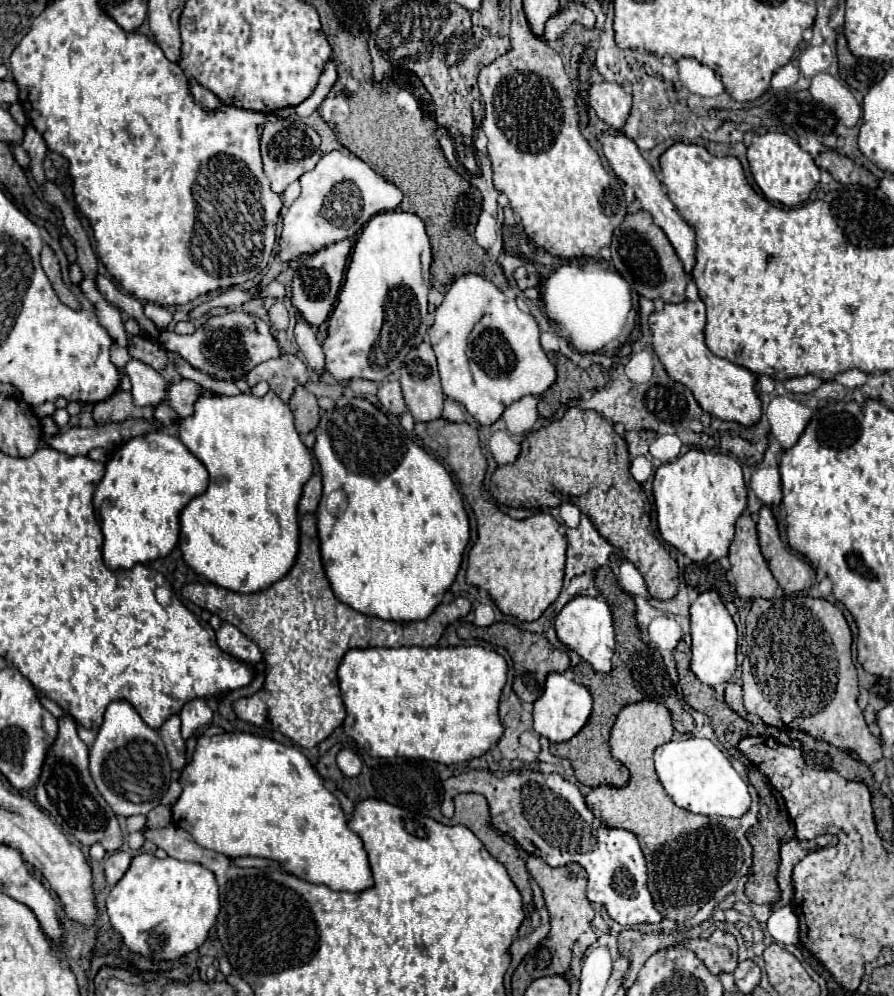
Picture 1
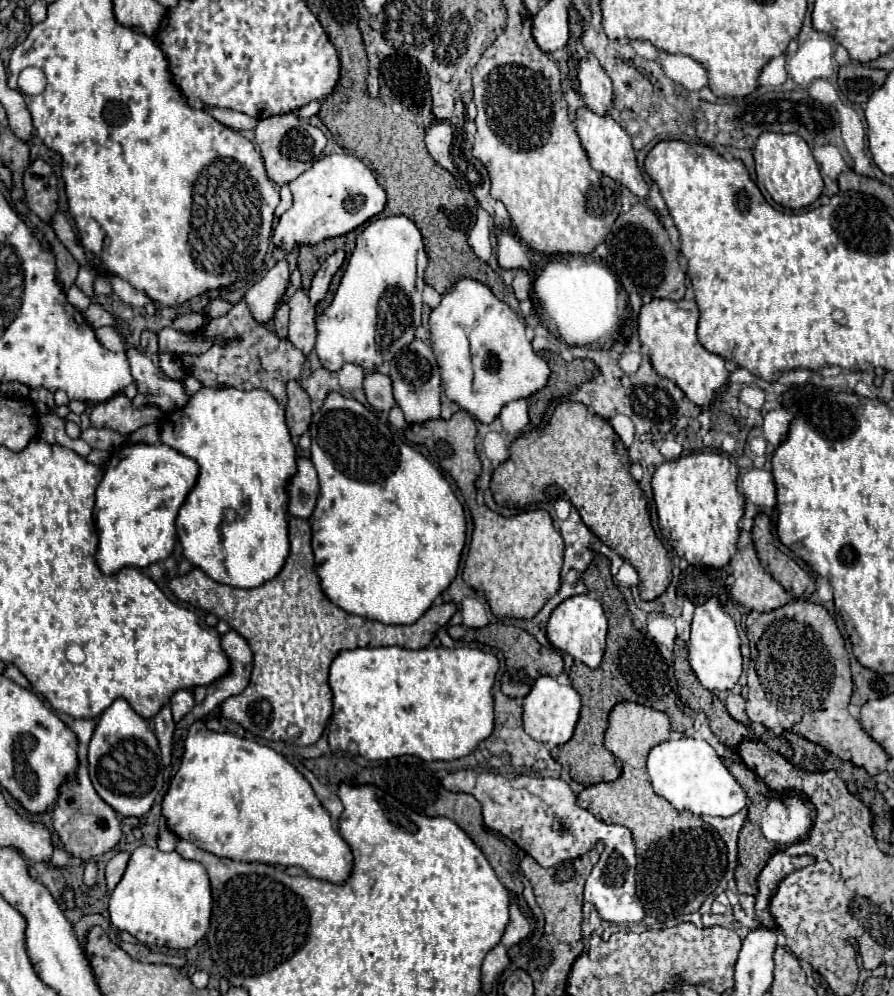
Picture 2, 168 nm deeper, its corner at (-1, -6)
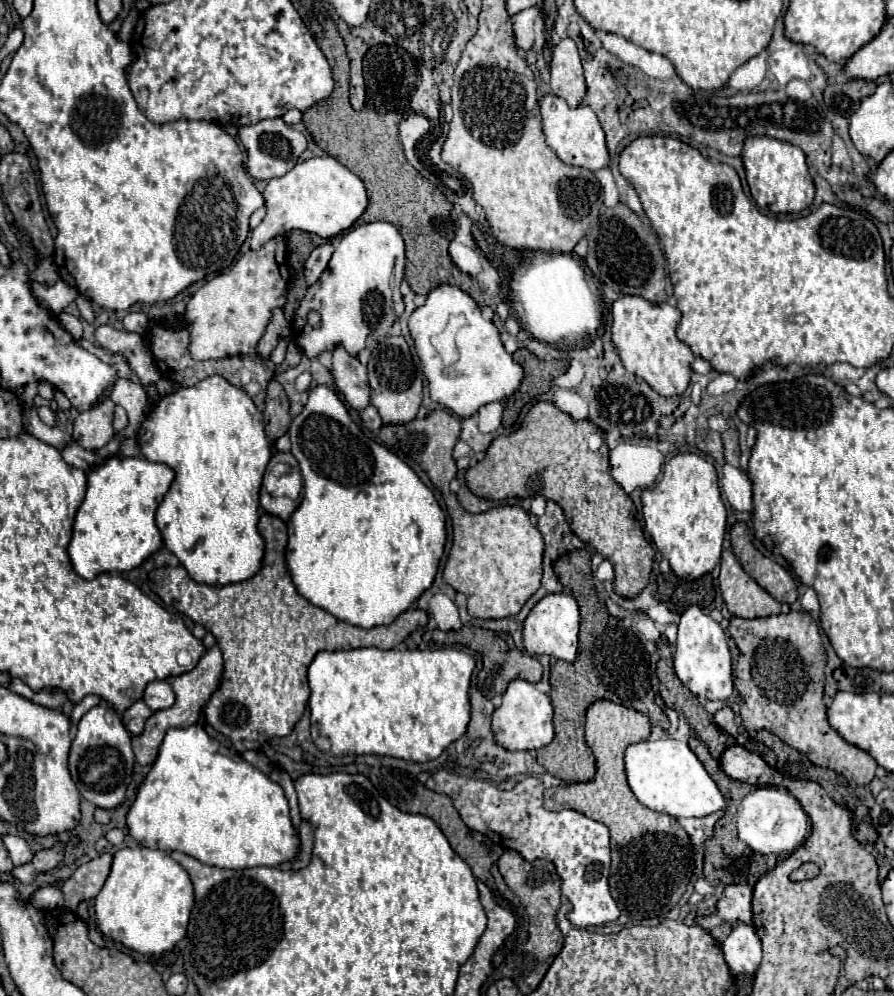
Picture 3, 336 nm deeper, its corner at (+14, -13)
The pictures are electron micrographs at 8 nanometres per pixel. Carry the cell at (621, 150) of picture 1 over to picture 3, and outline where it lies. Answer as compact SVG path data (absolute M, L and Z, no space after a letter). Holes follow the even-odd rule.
M545 96L541 98L541 116L543 116L543 132L547 138L547 144L555 150L555 154L569 166L581 166L591 172L597 172L601 168L609 166L609 152L605 142L605 132L595 116L595 112L581 104L577 108L569 108L565 100L557 96Z

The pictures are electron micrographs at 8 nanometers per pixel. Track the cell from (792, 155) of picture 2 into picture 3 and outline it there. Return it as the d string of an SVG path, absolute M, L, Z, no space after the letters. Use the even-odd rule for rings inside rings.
M759 136L759 138L749 138L745 142L741 156L743 156L743 166L751 196L755 198L761 210L773 216L793 214L805 210L813 202L815 186L813 186L813 178L809 176L805 154L801 148L777 138Z

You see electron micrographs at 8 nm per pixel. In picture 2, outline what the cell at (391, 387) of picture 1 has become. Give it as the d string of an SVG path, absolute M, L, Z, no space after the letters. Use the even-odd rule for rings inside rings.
M378 371L364 375L364 393L368 403L378 411L390 411L394 407L394 395L392 395L392 381L388 375L382 375Z

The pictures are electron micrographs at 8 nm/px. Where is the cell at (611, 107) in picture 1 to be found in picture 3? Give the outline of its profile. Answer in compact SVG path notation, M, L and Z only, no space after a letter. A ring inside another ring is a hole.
M565 38L559 46L553 46L551 88L553 94L567 100L571 108L577 108L577 104L581 104L587 96L581 58L577 52L577 44L571 38Z

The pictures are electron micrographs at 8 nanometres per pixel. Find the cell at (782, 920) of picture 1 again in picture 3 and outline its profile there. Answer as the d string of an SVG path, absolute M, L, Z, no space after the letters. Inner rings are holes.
M737 924L731 934L721 944L725 952L725 962L733 976L747 974L753 976L761 966L761 940L755 934L755 928L749 924Z

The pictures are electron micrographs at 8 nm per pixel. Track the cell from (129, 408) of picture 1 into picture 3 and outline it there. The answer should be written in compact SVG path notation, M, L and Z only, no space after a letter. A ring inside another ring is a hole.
M107 398L91 410L81 412L73 424L73 438L85 450L103 448L113 436L113 408L115 404Z

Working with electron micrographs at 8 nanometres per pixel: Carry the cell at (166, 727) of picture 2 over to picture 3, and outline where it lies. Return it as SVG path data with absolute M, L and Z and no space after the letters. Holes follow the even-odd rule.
M137 700L131 708L127 708L121 714L121 718L123 718L123 724L131 736L141 736L141 732L145 732L145 722L149 720L151 714L153 712L149 710L149 706L143 700Z

